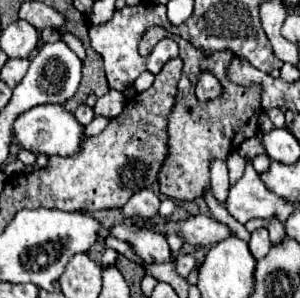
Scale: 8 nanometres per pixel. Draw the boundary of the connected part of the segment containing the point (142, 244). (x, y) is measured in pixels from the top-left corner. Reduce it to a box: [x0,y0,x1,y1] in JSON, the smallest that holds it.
[112,224,170,262]

